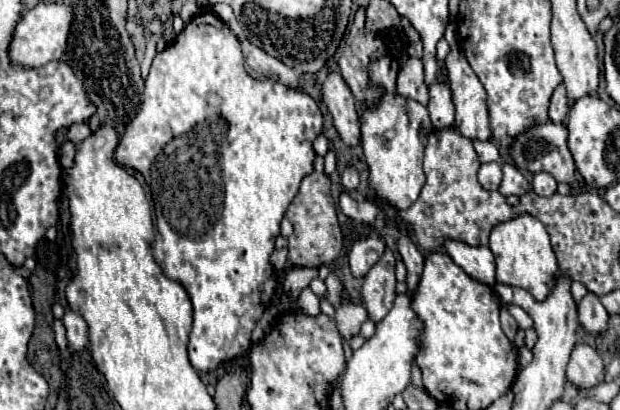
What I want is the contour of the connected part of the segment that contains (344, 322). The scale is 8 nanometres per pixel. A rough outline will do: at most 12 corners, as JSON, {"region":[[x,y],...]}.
{"region":[[344,292],[344,304],[336,310],[340,334],[350,342],[366,320],[366,308],[352,304]]}

